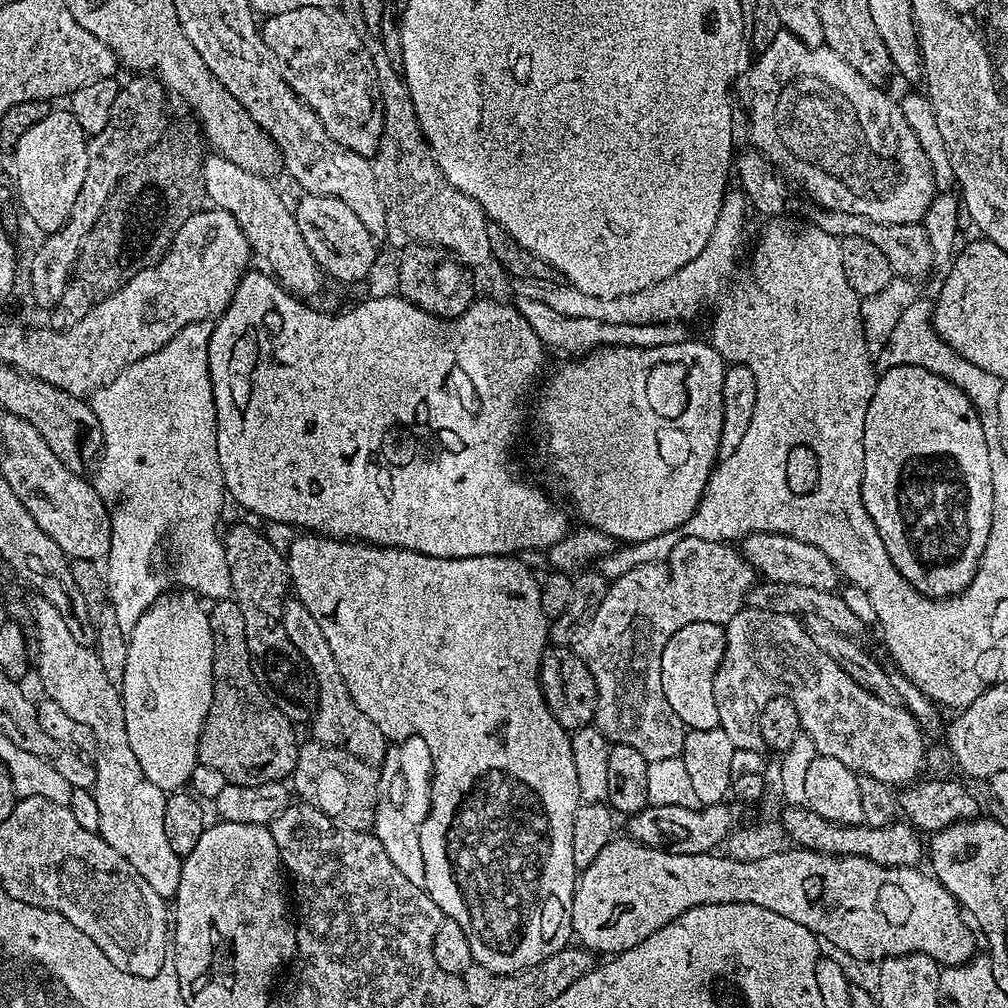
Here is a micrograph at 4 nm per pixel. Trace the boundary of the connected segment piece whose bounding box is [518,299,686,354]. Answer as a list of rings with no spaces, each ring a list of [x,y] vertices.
[[[521,299],[518,309],[526,318],[526,322],[538,334],[545,349],[558,348],[568,354],[591,354],[598,348],[658,348],[663,344],[677,344],[685,339],[685,325],[680,322],[670,324],[651,324],[650,326],[634,326],[633,324],[611,324],[592,318],[570,318],[550,310],[541,300]]]

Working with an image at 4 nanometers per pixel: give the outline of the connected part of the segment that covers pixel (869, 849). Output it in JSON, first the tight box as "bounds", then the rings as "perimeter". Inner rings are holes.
{"bounds":[782,806,922,868],"perimeter":[[[804,806],[793,807],[785,812],[782,820],[787,831],[788,828],[792,831],[792,836],[796,839],[793,841],[799,847],[808,848],[811,852],[823,852],[825,856],[861,856],[887,868],[910,868],[921,863],[919,861],[920,856],[922,860],[921,837],[916,829],[907,822],[897,822],[885,828],[845,826],[830,822]]]}

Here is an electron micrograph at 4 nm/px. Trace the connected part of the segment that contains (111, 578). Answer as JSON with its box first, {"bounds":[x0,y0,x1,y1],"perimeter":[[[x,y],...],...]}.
{"bounds":[90,320,232,630],"perimeter":[[[199,320],[196,324],[186,326],[170,342],[166,342],[164,348],[158,349],[154,354],[134,362],[118,378],[114,378],[105,388],[99,388],[93,392],[90,397],[92,413],[96,415],[100,423],[102,449],[104,453],[100,456],[100,465],[96,468],[96,480],[94,487],[96,493],[104,499],[104,505],[109,510],[112,520],[112,549],[109,550],[106,557],[106,579],[110,593],[110,607],[117,612],[117,617],[122,621],[125,629],[131,630],[136,622],[142,618],[152,603],[156,601],[157,596],[161,595],[160,580],[156,577],[156,572],[152,569],[152,555],[156,552],[156,547],[160,544],[164,532],[173,528],[182,539],[188,540],[188,564],[180,564],[176,570],[177,585],[183,586],[188,590],[195,590],[205,601],[215,602],[218,600],[229,599],[232,595],[232,586],[230,584],[230,570],[226,566],[226,554],[224,553],[224,541],[218,535],[216,536],[216,523],[220,520],[220,511],[224,508],[226,501],[226,489],[224,487],[224,475],[222,466],[218,462],[218,446],[216,445],[216,407],[214,406],[214,394],[212,393],[212,379],[208,369],[208,347],[212,338],[213,325],[206,320]]]}

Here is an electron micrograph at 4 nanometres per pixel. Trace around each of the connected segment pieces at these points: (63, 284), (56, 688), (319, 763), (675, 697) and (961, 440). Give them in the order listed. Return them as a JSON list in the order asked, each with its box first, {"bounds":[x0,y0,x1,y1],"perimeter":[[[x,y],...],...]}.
[{"bounds":[28,76,167,310],"perimeter":[[[134,76],[128,84],[124,84],[115,99],[114,110],[111,112],[111,120],[102,130],[100,135],[92,136],[87,146],[87,176],[82,182],[82,190],[79,191],[78,201],[74,202],[70,218],[54,233],[49,233],[45,242],[33,256],[28,268],[28,278],[32,282],[32,296],[36,299],[36,304],[45,310],[51,310],[62,298],[62,294],[68,289],[70,281],[73,279],[72,270],[75,271],[79,263],[79,256],[85,247],[90,230],[93,229],[94,222],[104,212],[105,204],[109,201],[111,194],[116,192],[117,186],[123,180],[125,174],[132,168],[133,164],[148,152],[167,133],[166,126],[166,92],[157,79],[150,78],[148,82],[143,77]]]},{"bounds":[32,598,182,902],"perimeter":[[[39,598],[33,599],[32,620],[36,623],[36,640],[34,636],[34,672],[40,675],[40,684],[44,687],[43,695],[49,700],[57,703],[66,714],[70,715],[77,722],[88,726],[93,732],[94,742],[97,744],[94,767],[96,770],[96,782],[94,785],[94,795],[98,802],[98,826],[100,827],[100,837],[146,882],[150,882],[150,887],[154,894],[158,894],[165,902],[171,901],[176,895],[182,878],[180,869],[182,857],[174,854],[174,849],[170,847],[170,842],[166,838],[166,826],[162,826],[162,818],[166,818],[166,794],[146,774],[142,774],[142,766],[138,766],[138,757],[130,747],[130,734],[126,730],[126,718],[124,717],[124,702],[118,689],[110,684],[106,678],[106,673],[102,670],[102,664],[92,648],[84,648],[70,634],[66,622],[62,622],[62,614],[50,606],[50,602]]]},{"bounds":[290,742,382,832],"perimeter":[[[323,742],[300,744],[298,762],[290,777],[293,793],[305,804],[314,806],[326,814],[333,824],[346,830],[366,832],[374,822],[376,806],[382,799],[382,776],[373,765],[364,764],[344,748],[336,748]]]},{"bounds":[660,622,724,730],"perimeter":[[[690,622],[690,626],[682,626],[670,642],[666,642],[666,650],[662,650],[662,662],[660,663],[660,681],[666,702],[670,702],[670,710],[684,723],[688,730],[710,730],[720,726],[718,710],[714,702],[712,687],[714,686],[714,674],[724,657],[724,628],[714,622]]]},{"bounds":[860,366,994,600],"perimeter":[[[922,366],[884,368],[866,410],[860,493],[866,514],[870,514],[898,574],[914,590],[934,600],[959,596],[980,568],[994,510],[988,443],[980,413],[970,398],[958,386],[930,370],[922,370]]]}]

